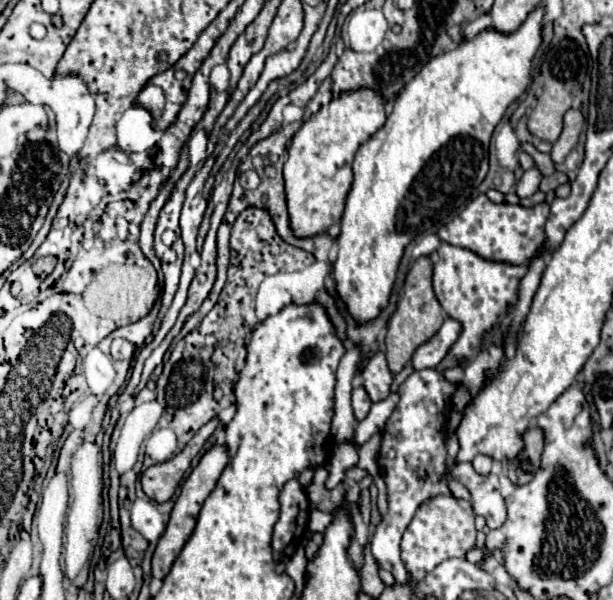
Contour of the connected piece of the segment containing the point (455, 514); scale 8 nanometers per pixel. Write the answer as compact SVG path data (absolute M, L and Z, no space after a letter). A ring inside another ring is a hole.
M434 496L428 502L422 502L402 536L402 560L410 582L420 582L448 558L464 558L464 554L474 548L474 542L474 510L468 500L454 496Z

